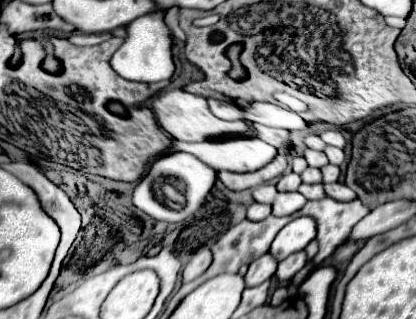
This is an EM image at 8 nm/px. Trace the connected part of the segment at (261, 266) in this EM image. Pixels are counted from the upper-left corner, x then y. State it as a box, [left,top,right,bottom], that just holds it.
[245,253,277,287]

